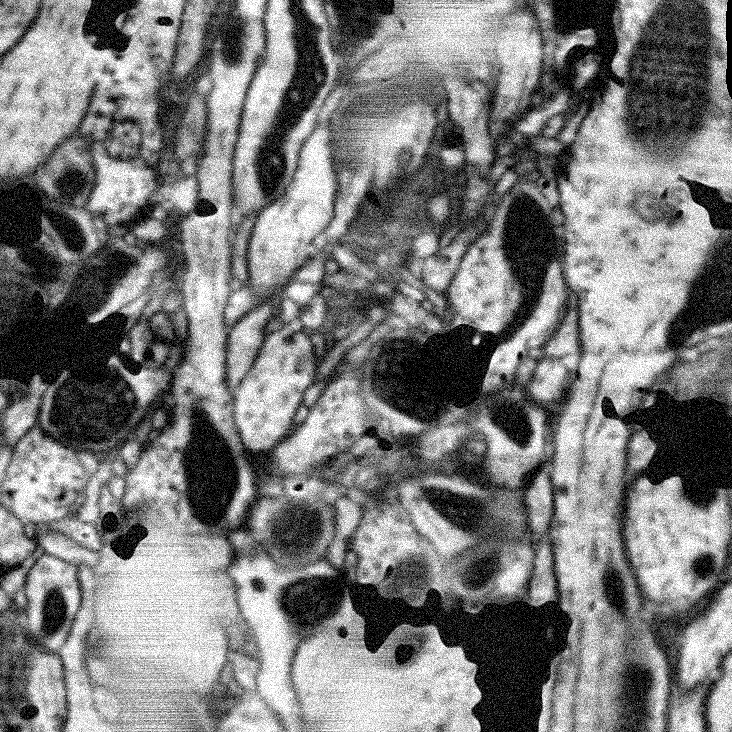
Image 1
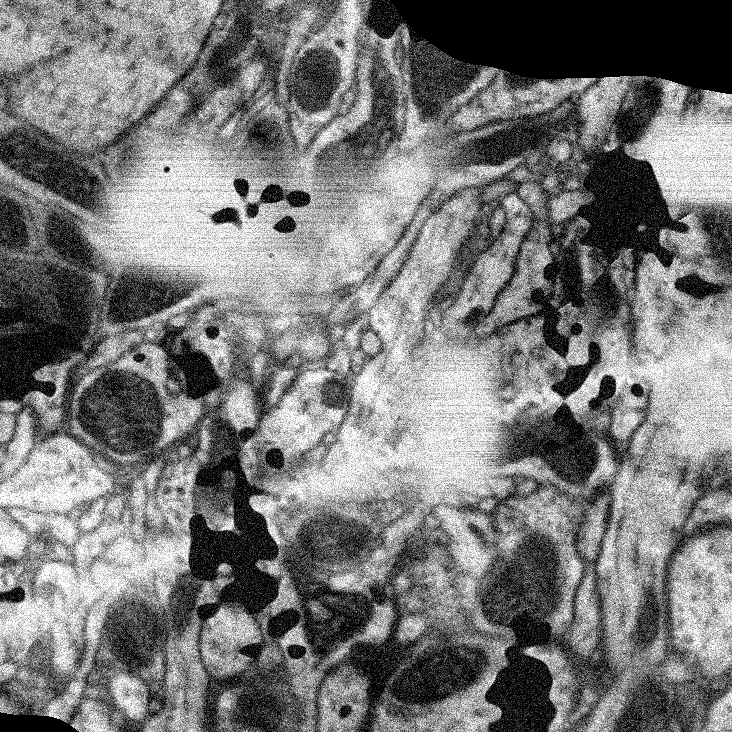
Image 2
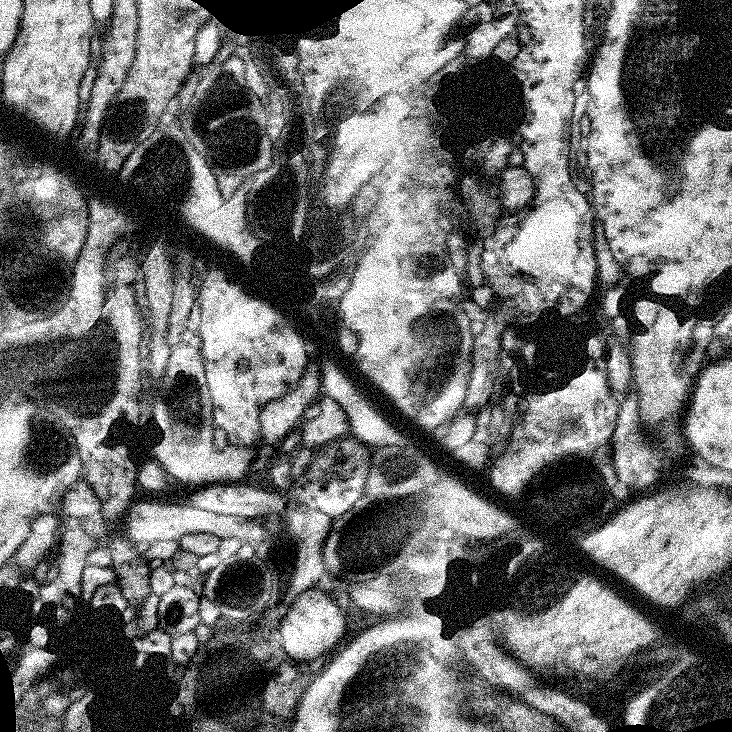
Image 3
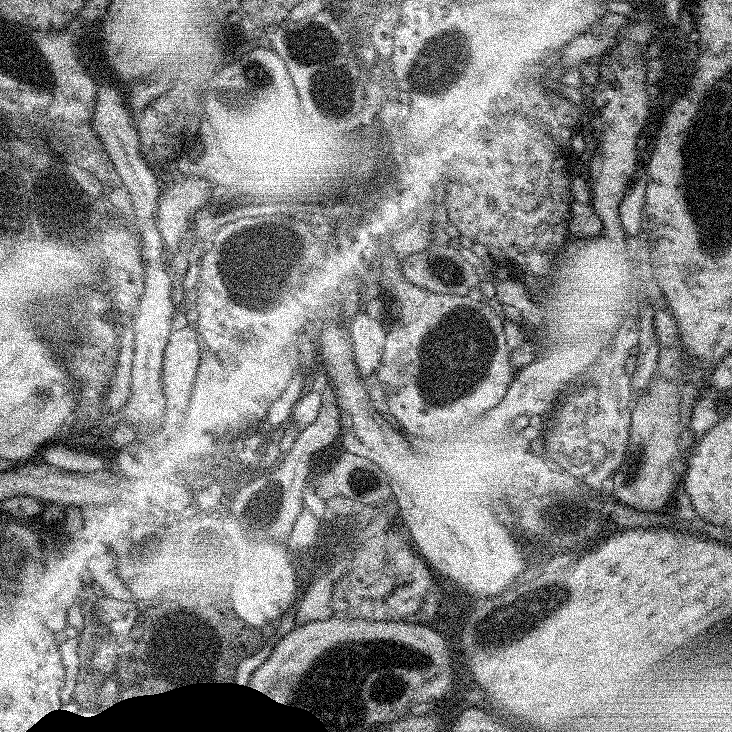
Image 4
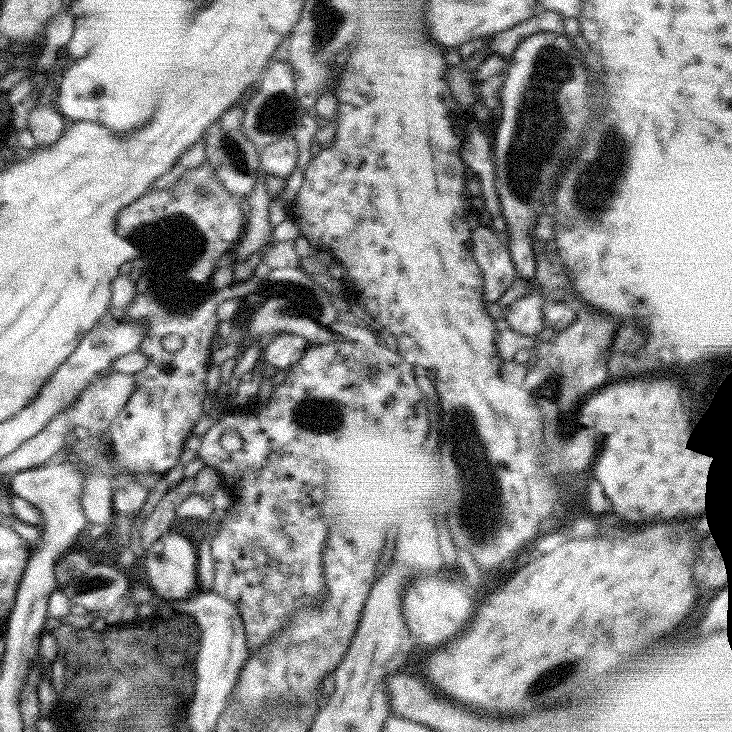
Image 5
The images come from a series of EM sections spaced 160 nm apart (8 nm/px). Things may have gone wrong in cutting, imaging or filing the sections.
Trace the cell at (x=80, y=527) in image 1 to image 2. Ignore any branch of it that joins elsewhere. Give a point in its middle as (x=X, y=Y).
(x=60, y=528)

